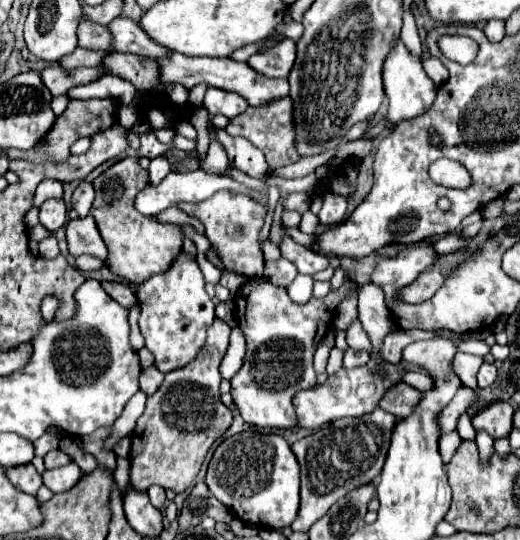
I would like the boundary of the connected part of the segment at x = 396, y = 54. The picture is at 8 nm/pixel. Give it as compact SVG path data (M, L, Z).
M396 41L396 45L392 47L392 51L386 55L384 59L384 69L382 69L382 79L384 79L384 93L390 99L390 109L388 109L388 119L386 123L377 123L368 129L368 136L375 137L384 129L394 126L400 119L412 119L416 115L420 115L428 105L432 105L434 97L436 97L436 85L434 81L426 75L424 67L422 67L422 59L414 53L408 51L408 47L402 41Z

